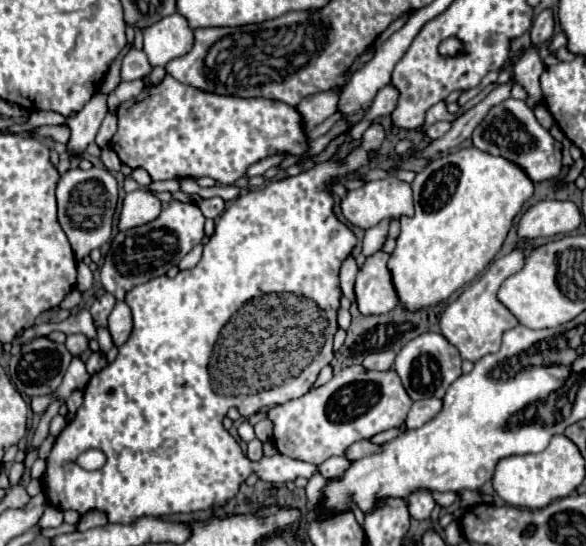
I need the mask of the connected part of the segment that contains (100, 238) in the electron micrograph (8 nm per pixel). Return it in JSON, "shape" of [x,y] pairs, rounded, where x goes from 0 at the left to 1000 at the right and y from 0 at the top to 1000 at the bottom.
{"shape":[[[121,308],[108,319],[97,341],[101,410],[118,436],[131,476],[142,476],[155,458],[172,454],[189,432],[189,407],[200,377],[200,330],[179,308]]]}

